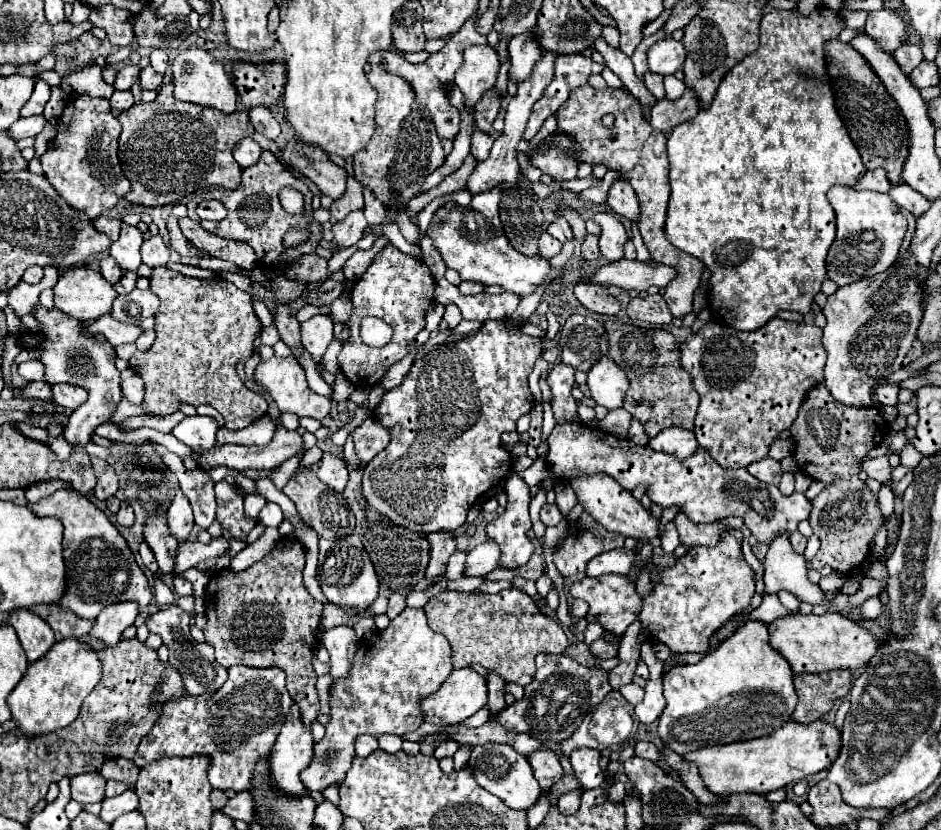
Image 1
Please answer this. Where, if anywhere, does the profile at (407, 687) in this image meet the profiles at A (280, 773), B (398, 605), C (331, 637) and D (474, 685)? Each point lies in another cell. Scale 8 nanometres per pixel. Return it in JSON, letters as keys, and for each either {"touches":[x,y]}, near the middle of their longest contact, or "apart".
{"A":{"touches":[304,768]},"B":{"touches":[399,613]},"C":{"touches":[351,663]},"D":{"touches":[432,694]}}

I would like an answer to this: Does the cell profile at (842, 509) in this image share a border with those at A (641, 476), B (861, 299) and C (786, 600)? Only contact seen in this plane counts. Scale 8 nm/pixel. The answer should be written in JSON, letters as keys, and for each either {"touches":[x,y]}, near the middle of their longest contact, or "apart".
{"A":{"touches":[810,511]},"B":{"touches":[840,402]},"C":"apart"}

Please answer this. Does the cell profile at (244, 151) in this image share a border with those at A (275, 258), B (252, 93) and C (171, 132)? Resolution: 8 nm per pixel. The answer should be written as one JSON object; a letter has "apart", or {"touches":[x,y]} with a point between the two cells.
{"A":{"touches":[255,163]},"B":"apart","C":{"touches":[233,149]}}

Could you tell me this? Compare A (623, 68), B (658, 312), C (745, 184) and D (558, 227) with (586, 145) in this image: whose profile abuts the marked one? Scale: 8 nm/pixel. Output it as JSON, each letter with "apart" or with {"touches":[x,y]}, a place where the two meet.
{"A":{"touches":[633,96]},"B":{"touches":[667,305]},"C":{"touches":[667,209]},"D":"apart"}

